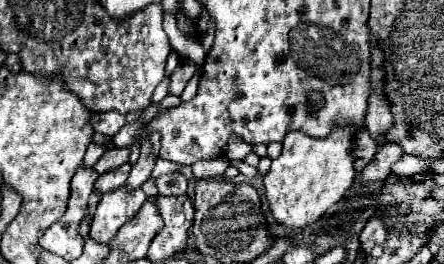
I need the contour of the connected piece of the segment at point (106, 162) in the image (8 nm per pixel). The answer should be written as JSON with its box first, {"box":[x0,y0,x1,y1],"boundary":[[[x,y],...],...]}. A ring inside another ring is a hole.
{"box":[93,146,133,174],"boundary":[[[123,146],[123,148],[113,148],[113,150],[107,150],[99,160],[97,164],[93,166],[99,174],[107,172],[107,170],[113,170],[113,168],[119,168],[121,164],[127,162],[129,154],[131,154],[131,148],[133,146]]]}

